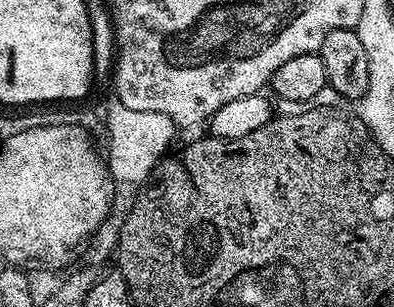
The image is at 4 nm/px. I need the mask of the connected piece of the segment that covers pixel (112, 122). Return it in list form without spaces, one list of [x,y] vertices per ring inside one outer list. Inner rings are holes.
[[[118,101],[106,104],[107,151],[105,162],[116,184],[139,183],[150,180],[155,167],[163,156],[172,150],[171,142],[175,139],[177,124],[165,117],[165,113],[149,113],[145,109],[128,109]]]

